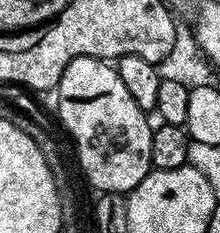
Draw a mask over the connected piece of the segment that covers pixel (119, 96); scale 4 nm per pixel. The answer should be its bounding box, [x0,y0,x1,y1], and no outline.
[55,56,153,194]

